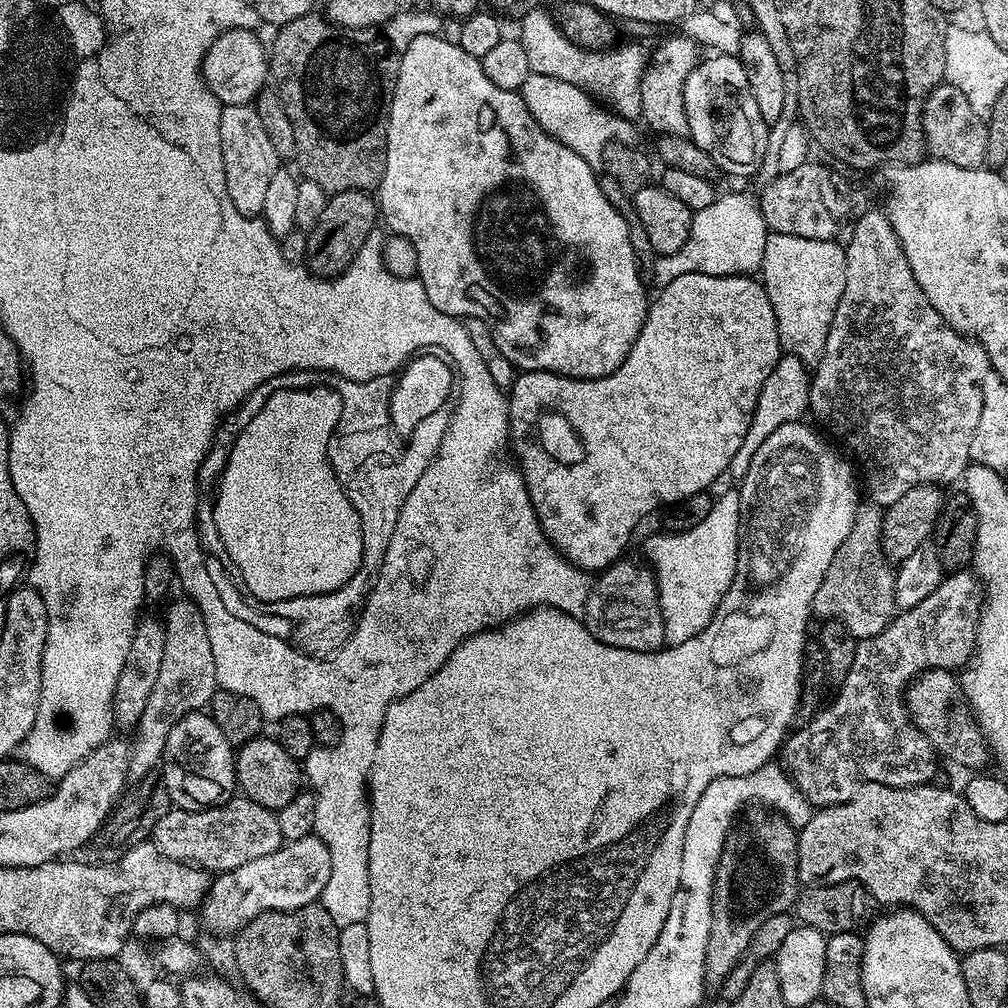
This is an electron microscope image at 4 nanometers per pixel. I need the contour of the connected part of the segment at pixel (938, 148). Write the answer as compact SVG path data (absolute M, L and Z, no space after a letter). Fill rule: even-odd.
M947 82L938 85L924 103L922 114L924 127L924 146L927 155L933 160L950 162L963 168L978 168L986 161L986 138L988 125L986 120L974 114L973 107L965 94Z

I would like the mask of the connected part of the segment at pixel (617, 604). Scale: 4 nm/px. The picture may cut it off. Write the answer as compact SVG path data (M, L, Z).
M617 562L595 577L582 610L584 625L604 644L635 652L655 652L665 647L664 619L656 578L651 571L643 572L632 564Z

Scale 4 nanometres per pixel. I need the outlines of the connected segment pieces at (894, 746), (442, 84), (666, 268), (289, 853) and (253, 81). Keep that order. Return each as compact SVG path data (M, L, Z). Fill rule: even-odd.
M975 571L949 572L930 598L893 616L882 634L874 634L857 643L854 662L842 677L841 684L844 685L840 688L840 697L828 709L817 711L800 729L797 727L782 745L782 767L809 805L822 809L844 804L864 784L913 788L919 784L931 784L937 779L938 753L908 715L908 685L932 668L960 670L971 661L976 651L978 622L983 608L984 586Z
M423 32L407 41L404 52L399 53L400 69L396 79L396 89L392 95L392 105L388 115L388 145L386 146L386 170L378 189L378 212L388 223L389 233L397 232L412 243L416 251L415 275L424 283L426 296L438 310L457 318L482 318L490 326L494 346L506 354L506 358L517 368L526 372L556 372L559 376L569 376L575 380L597 380L609 376L622 362L634 346L648 313L650 296L644 293L640 281L641 269L638 257L630 242L630 234L622 214L606 202L602 194L600 176L593 165L587 164L570 146L562 146L530 114L526 102L519 92L502 90L486 78L480 57L466 54L459 44L444 39L443 35Z
M728 192L717 195L710 206L692 213L690 238L674 254L656 256L650 265L656 286L674 282L682 274L711 276L752 276L760 272L769 230L760 213L760 202L748 192Z
M315 834L290 840L274 850L274 854L219 873L199 905L200 920L209 933L235 934L263 912L289 912L317 903L326 878L330 878L330 850L326 850L324 843Z
M235 28L224 32L206 50L204 55L204 81L209 90L218 98L221 105L252 104L259 92L265 91L264 84L270 77L270 56L266 44L256 37L255 31Z

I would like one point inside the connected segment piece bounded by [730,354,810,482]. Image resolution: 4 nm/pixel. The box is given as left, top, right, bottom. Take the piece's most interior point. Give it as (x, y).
(784, 396)

